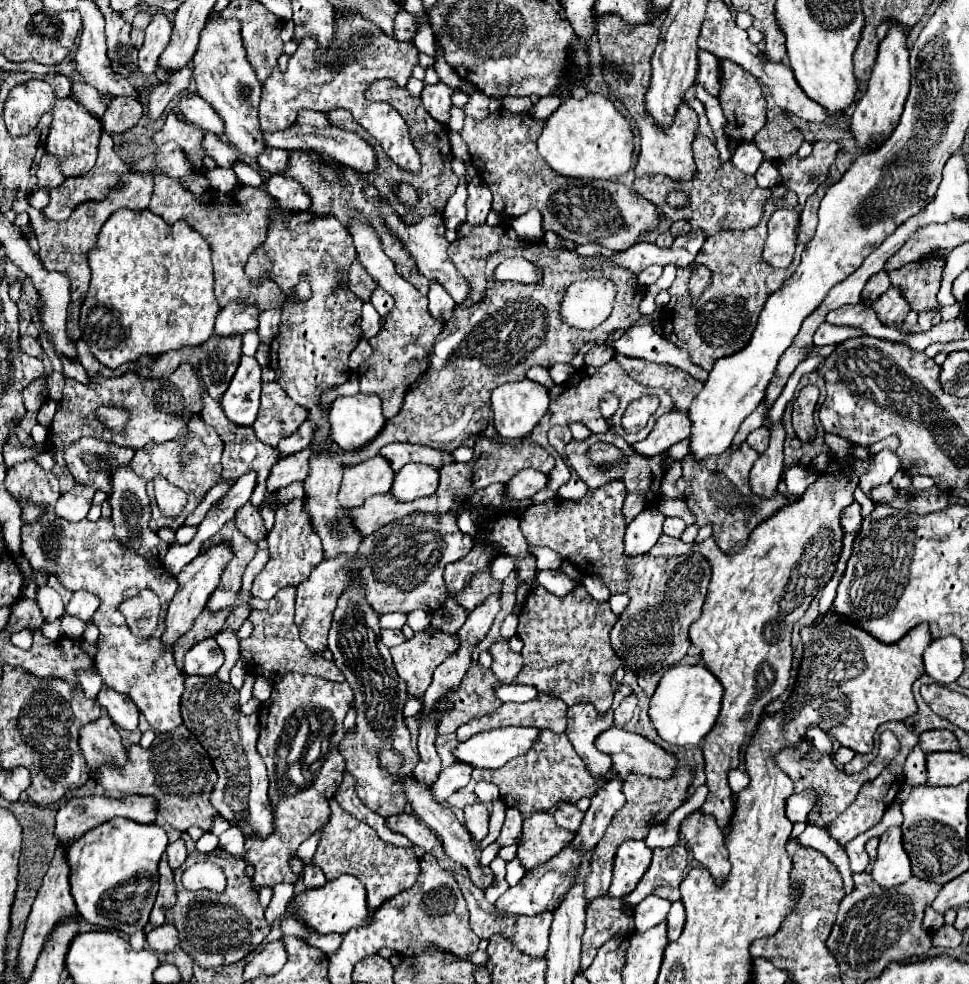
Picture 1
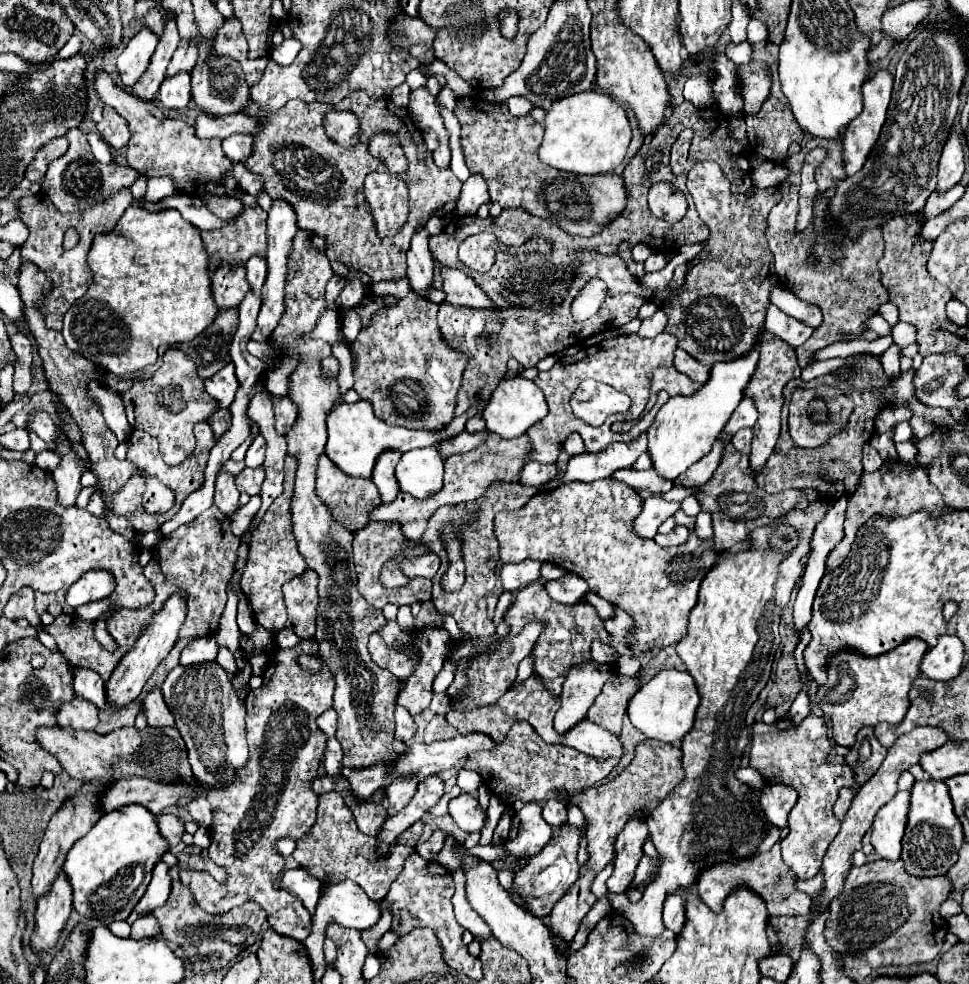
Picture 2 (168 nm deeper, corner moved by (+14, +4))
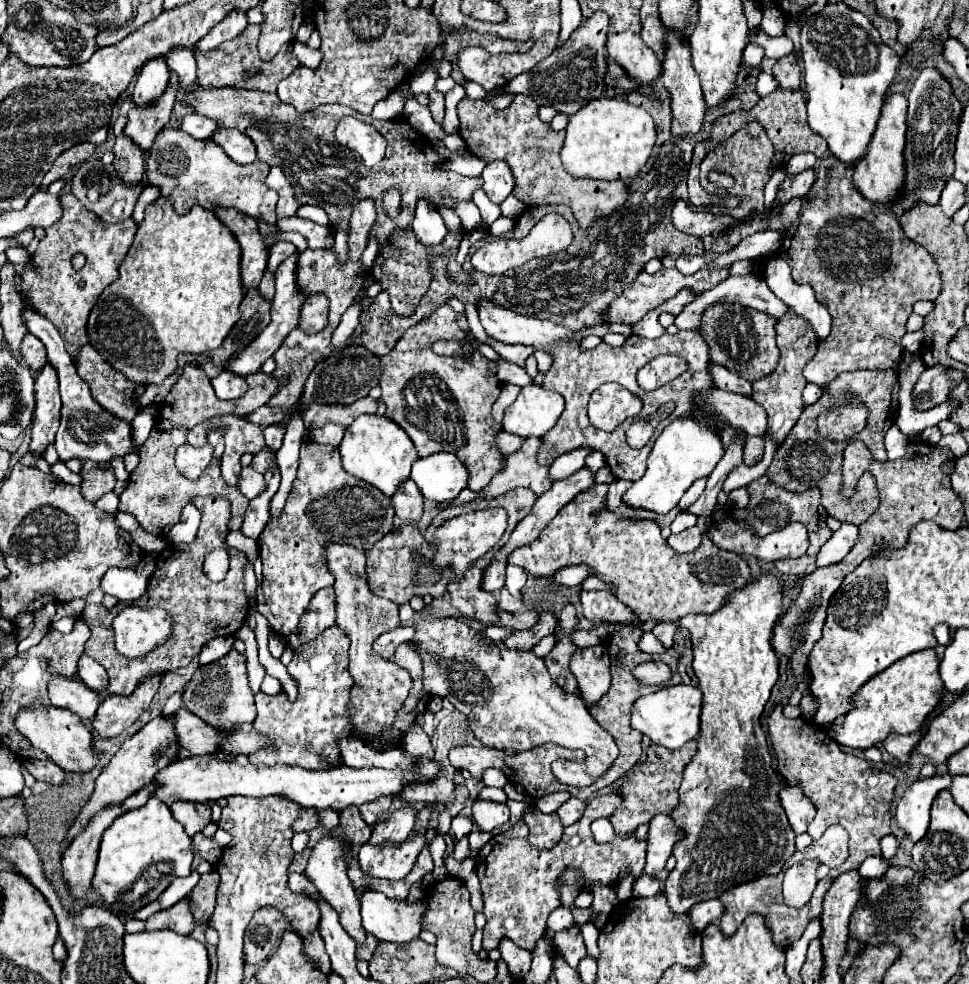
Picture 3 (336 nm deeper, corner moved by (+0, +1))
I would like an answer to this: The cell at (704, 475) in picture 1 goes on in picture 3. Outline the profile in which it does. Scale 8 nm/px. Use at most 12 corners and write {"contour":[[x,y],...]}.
{"contour":[[766,475],[746,487],[754,535],[808,527],[811,555],[780,561],[780,573],[808,575],[830,539],[820,491],[782,491]]}

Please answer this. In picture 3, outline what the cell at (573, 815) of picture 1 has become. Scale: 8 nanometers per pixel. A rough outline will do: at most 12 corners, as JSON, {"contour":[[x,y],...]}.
{"contour":[[570,799],[558,809],[562,825],[576,823],[582,817],[584,801]]}

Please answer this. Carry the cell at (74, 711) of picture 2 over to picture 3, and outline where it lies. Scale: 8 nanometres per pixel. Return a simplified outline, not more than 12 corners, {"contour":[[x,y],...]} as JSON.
{"contour":[[56,675],[48,691],[54,707],[94,719],[100,695],[82,681]]}

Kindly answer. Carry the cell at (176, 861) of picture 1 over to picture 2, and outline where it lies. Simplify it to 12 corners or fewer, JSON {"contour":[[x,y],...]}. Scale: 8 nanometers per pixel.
{"contour":[[160,814],[160,834],[176,846],[184,834],[184,820]]}

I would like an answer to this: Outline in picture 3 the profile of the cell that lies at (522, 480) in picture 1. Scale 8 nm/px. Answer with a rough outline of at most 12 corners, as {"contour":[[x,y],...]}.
{"contour":[[590,449],[560,455],[550,465],[550,479],[560,481],[584,467]]}

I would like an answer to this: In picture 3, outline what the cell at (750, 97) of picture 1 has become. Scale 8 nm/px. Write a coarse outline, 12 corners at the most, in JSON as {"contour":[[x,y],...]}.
{"contour":[[790,53],[772,69],[778,89],[800,87],[800,65]]}

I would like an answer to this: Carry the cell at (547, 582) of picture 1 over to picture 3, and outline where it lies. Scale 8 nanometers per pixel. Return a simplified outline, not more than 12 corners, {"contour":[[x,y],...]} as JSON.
{"contour":[[580,591],[584,617],[604,623],[640,619],[608,591]]}

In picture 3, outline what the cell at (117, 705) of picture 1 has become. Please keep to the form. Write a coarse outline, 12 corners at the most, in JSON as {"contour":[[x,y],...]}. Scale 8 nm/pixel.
{"contour":[[82,655],[78,673],[98,695],[106,691],[108,673],[92,657]]}

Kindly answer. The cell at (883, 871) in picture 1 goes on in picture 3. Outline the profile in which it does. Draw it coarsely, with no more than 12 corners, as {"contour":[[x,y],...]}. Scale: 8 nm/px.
{"contour":[[950,775],[918,779],[898,799],[894,817],[912,843],[928,831],[930,805]]}

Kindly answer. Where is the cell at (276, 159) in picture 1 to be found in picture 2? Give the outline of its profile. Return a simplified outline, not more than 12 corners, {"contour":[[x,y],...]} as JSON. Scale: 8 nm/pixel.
{"contour":[[234,134],[222,140],[222,150],[232,162],[246,162],[252,136]]}

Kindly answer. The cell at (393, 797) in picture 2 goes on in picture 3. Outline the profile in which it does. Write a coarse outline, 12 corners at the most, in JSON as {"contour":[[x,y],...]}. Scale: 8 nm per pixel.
{"contour":[[410,805],[376,823],[370,843],[402,843],[414,827]]}

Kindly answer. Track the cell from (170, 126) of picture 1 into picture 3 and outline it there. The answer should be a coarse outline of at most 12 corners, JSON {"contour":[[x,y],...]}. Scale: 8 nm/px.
{"contour":[[164,127],[146,177],[186,215],[232,207],[276,223],[270,167]]}

